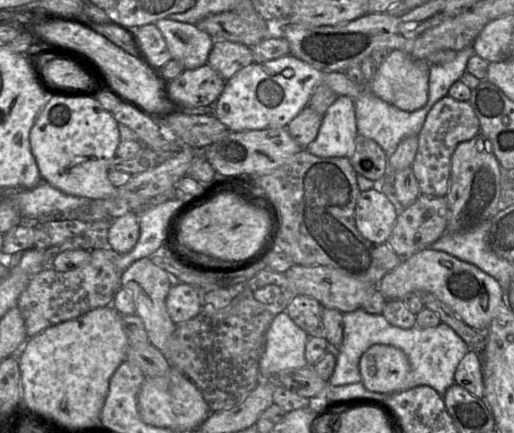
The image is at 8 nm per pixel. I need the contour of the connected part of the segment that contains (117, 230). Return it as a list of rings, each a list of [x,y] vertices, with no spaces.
[[[129,211],[112,220],[108,230],[109,247],[116,254],[126,254],[136,245],[139,234],[138,215]]]

